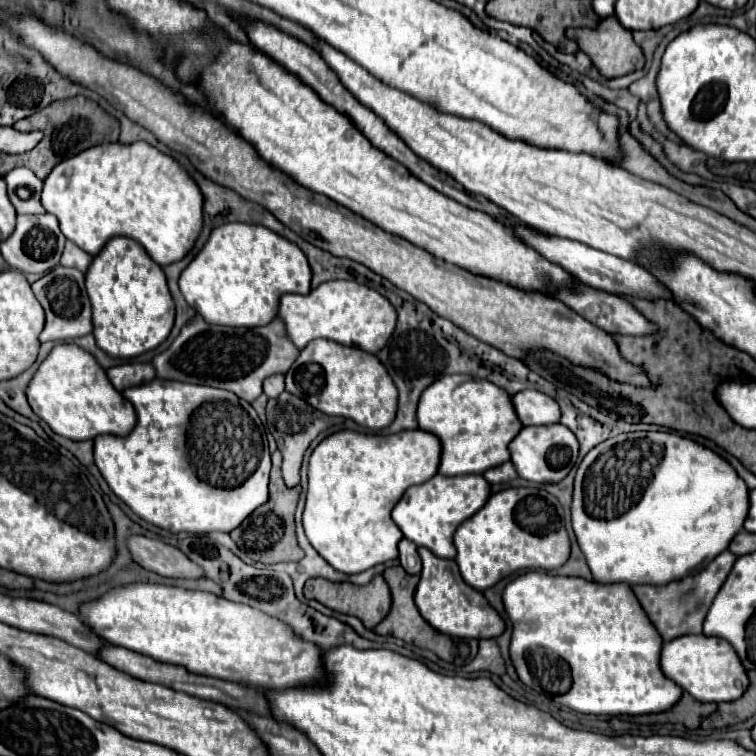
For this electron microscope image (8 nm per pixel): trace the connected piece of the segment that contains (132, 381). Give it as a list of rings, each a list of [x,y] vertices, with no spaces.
[[[129,362],[129,364],[121,364],[121,366],[113,366],[107,370],[107,376],[111,380],[111,384],[123,392],[125,388],[131,386],[139,386],[145,384],[149,380],[155,378],[155,368],[151,364],[139,364],[139,362]]]

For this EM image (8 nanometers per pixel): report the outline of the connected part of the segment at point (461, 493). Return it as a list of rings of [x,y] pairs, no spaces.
[[[435,474],[431,480],[411,486],[399,504],[393,508],[393,522],[401,528],[405,538],[415,542],[417,546],[425,546],[435,556],[455,558],[453,534],[457,526],[473,516],[491,494],[489,482],[481,474],[463,474],[463,476],[441,476]]]

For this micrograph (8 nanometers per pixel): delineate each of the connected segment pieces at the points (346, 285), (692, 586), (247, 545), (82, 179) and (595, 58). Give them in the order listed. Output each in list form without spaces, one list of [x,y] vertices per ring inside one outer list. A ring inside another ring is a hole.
[[[355,280],[323,282],[307,296],[285,294],[279,304],[279,316],[283,318],[289,338],[297,348],[305,348],[315,338],[327,338],[345,346],[361,348],[369,354],[377,354],[387,344],[397,324],[393,304],[379,292],[357,284]]]
[[[725,550],[713,562],[709,562],[699,574],[689,574],[683,580],[675,580],[665,586],[633,586],[637,600],[641,602],[641,606],[645,608],[645,612],[649,614],[649,618],[653,620],[655,628],[659,630],[665,642],[675,640],[677,636],[685,636],[685,634],[699,634],[703,630],[703,620],[709,612],[709,606],[715,594],[719,592],[719,588],[723,586],[727,574],[731,572],[735,560],[737,556]]]
[[[273,452],[273,468],[269,482],[269,500],[259,506],[251,516],[247,516],[241,526],[231,532],[231,538],[237,542],[239,550],[245,552],[253,562],[275,564],[275,562],[297,562],[305,556],[305,552],[297,544],[295,536],[295,508],[299,502],[301,486],[287,488],[281,476],[281,452]]]
[[[145,142],[99,144],[79,152],[77,156],[71,156],[69,160],[63,160],[47,176],[41,202],[47,212],[59,218],[61,232],[67,236],[67,240],[75,242],[93,256],[105,246],[109,238],[127,236],[137,240],[157,264],[167,266],[181,260],[193,248],[197,236],[203,230],[203,194],[195,180],[175,158]]]
[[[609,16],[609,18],[601,20],[601,24],[593,30],[591,28],[569,28],[567,36],[579,44],[579,50],[583,50],[591,58],[595,68],[605,78],[625,76],[625,74],[641,70],[645,66],[645,56],[643,56],[641,48],[635,44],[631,32],[627,28],[623,28],[615,16]]]

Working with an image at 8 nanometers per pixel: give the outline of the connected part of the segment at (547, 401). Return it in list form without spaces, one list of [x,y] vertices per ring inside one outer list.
[[[523,390],[513,396],[513,406],[517,410],[523,426],[547,426],[555,424],[561,418],[561,408],[557,400],[539,392],[539,390]]]

